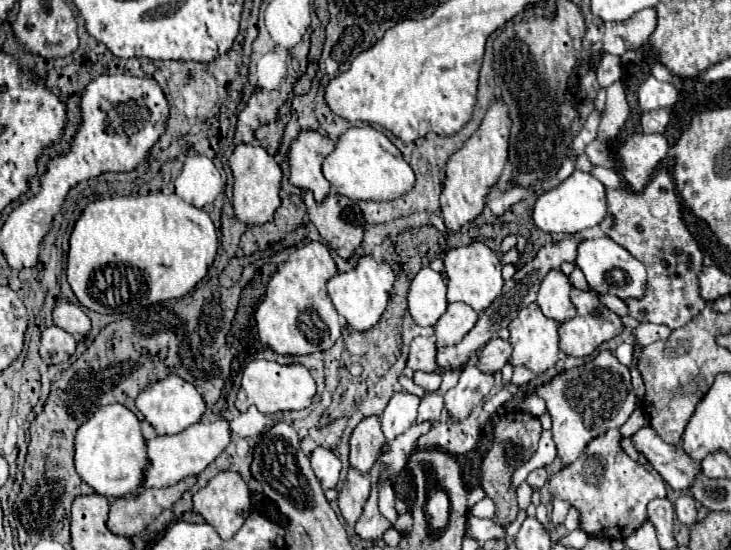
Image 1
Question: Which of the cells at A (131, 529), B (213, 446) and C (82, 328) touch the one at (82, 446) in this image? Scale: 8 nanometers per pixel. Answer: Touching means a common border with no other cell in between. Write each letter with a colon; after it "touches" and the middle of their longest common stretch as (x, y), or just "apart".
A: touches (127, 494)
B: touches (149, 461)
C: apart

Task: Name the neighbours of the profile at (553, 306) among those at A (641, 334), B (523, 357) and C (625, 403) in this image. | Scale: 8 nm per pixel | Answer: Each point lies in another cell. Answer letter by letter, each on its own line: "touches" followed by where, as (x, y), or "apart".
A: apart
B: touches (545, 315)
C: apart

